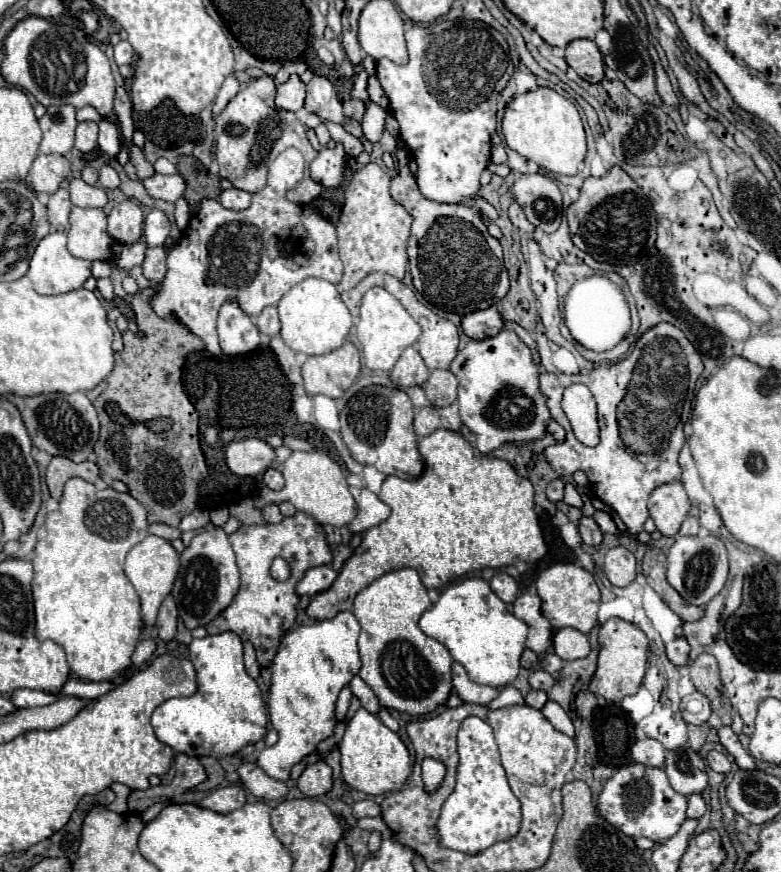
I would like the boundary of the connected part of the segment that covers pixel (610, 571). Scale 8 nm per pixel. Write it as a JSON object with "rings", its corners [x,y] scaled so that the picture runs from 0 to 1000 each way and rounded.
{"rings":[[[790,626],[790,628],[782,628],[777,635],[775,635],[775,644],[772,644],[772,656],[775,661],[780,663],[780,667],[785,672],[803,672],[810,667],[813,658],[816,658],[816,644],[813,644],[813,638]]]}

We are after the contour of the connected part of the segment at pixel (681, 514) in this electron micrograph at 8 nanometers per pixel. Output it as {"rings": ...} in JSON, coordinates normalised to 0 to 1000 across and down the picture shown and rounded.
{"rings":[[[857,553],[839,560],[831,569],[831,589],[849,615],[864,615],[882,589],[882,571],[872,553]]]}

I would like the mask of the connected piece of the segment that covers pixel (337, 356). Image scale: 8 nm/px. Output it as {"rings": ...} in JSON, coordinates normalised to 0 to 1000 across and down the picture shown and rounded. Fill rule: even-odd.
{"rings":[[[442,392],[437,399],[414,408],[396,408],[388,417],[391,447],[396,452],[416,452],[434,456],[460,431],[457,397]]]}

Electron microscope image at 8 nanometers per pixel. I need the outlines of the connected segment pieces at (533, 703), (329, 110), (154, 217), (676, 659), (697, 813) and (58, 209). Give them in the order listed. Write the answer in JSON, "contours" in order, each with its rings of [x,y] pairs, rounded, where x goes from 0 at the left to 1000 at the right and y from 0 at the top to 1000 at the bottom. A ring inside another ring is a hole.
{"contours":[[[[680,791],[680,794],[672,798],[672,807],[677,807],[680,812],[693,812],[698,805],[700,805],[700,796],[698,796],[698,794],[685,794],[685,791]]],[[[401,87],[401,92],[393,96],[391,126],[406,131],[414,138],[424,138],[434,142],[442,138],[439,122],[431,112],[431,106],[416,87]]],[[[193,241],[186,248],[183,255],[183,268],[186,268],[186,278],[188,282],[209,282],[211,273],[216,271],[216,252],[206,241]]],[[[864,732],[862,736],[851,739],[851,745],[854,745],[854,755],[864,761],[864,764],[880,764],[880,757],[882,757],[882,739],[877,732]]],[[[885,911],[882,913],[882,927],[880,927],[880,936],[882,938],[898,938],[903,931],[903,917],[898,911]]],[[[76,216],[60,234],[63,257],[76,266],[86,266],[88,264],[88,243],[91,243],[91,239],[93,239],[93,234],[88,229],[88,218]]]]}

